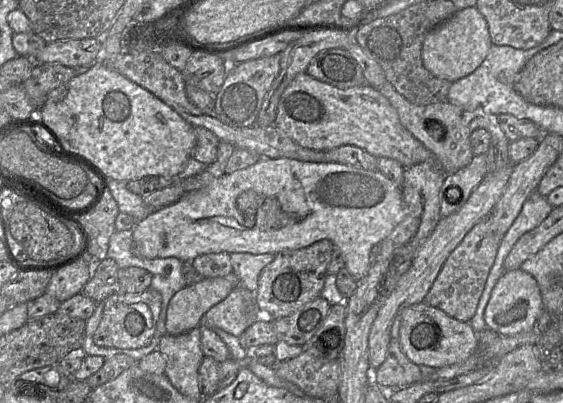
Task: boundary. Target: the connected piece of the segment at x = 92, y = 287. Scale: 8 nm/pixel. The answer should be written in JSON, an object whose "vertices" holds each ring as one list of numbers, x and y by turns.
{"vertices":[[105,258,102,261,94,262,92,276,84,285,81,293,95,302,105,301,108,297,116,293,125,293,121,291,119,283,119,267,111,258]]}

